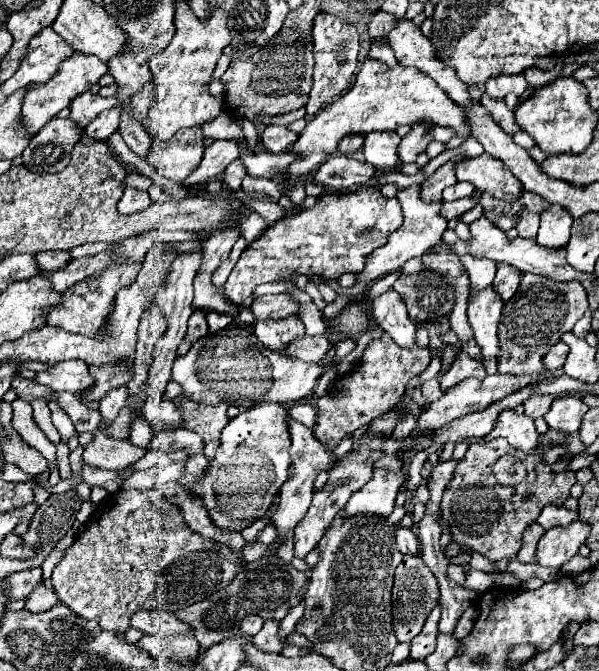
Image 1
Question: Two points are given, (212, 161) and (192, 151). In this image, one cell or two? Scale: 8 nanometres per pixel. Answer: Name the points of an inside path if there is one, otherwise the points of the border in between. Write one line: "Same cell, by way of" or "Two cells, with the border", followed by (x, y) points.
Two cells, with the border (183, 184), (184, 181), (197, 169), (197, 166), (199, 166), (199, 164), (201, 163), (206, 148)

